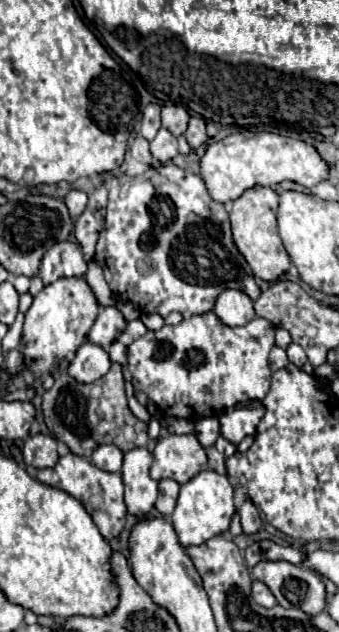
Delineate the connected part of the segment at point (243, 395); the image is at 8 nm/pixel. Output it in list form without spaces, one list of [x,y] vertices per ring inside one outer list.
[[[209,311],[183,319],[179,325],[163,325],[159,331],[147,331],[127,349],[129,371],[135,391],[141,391],[165,417],[199,421],[203,417],[219,417],[225,409],[251,399],[261,401],[269,391],[271,369],[269,351],[275,345],[275,327],[267,319],[253,319],[243,327],[227,327]]]

